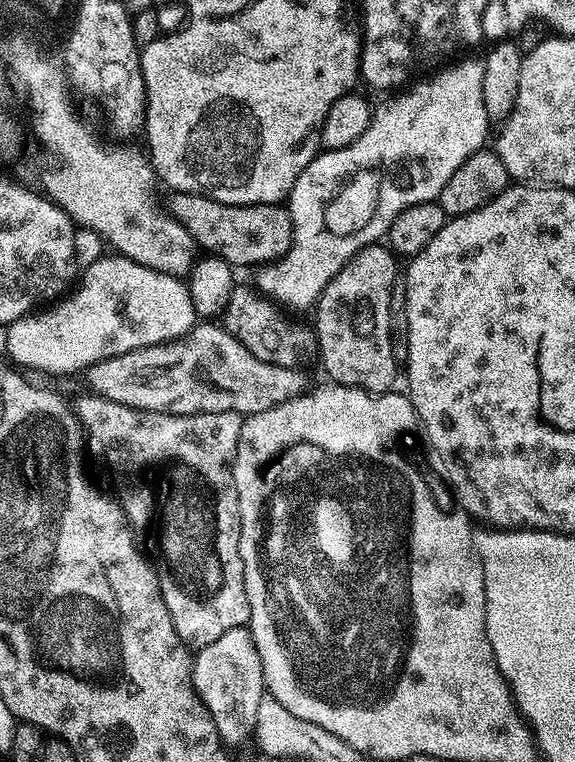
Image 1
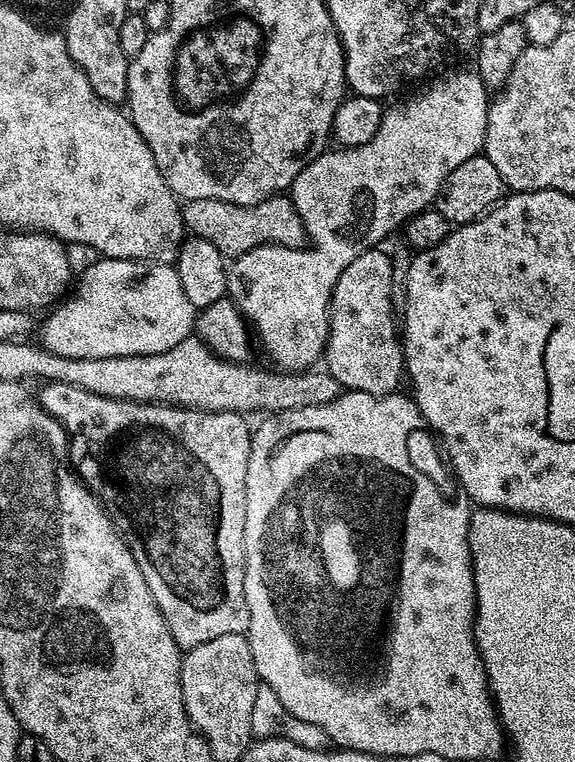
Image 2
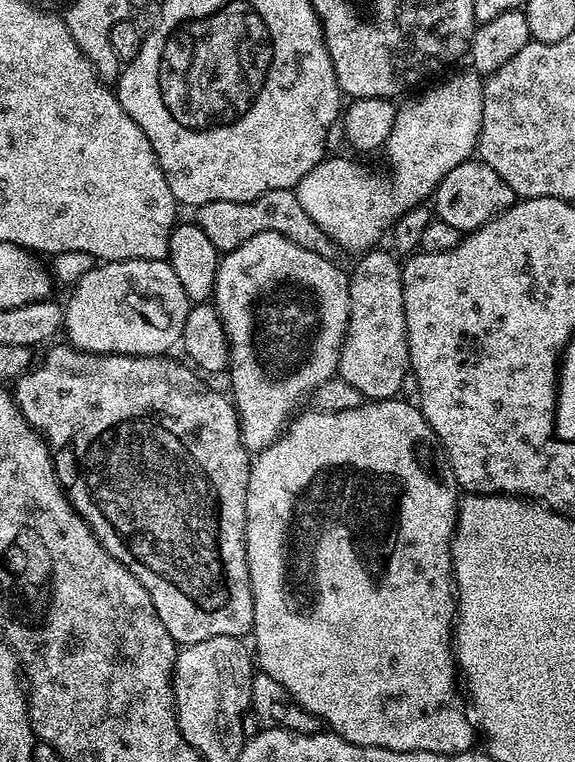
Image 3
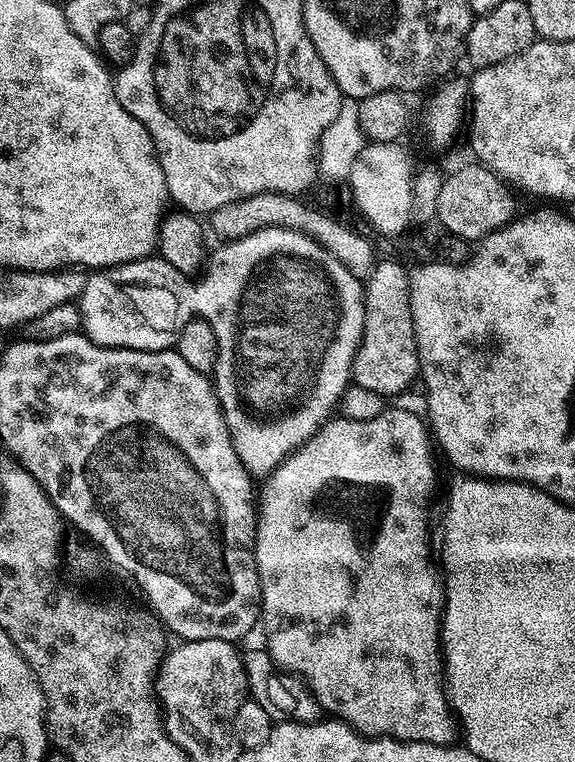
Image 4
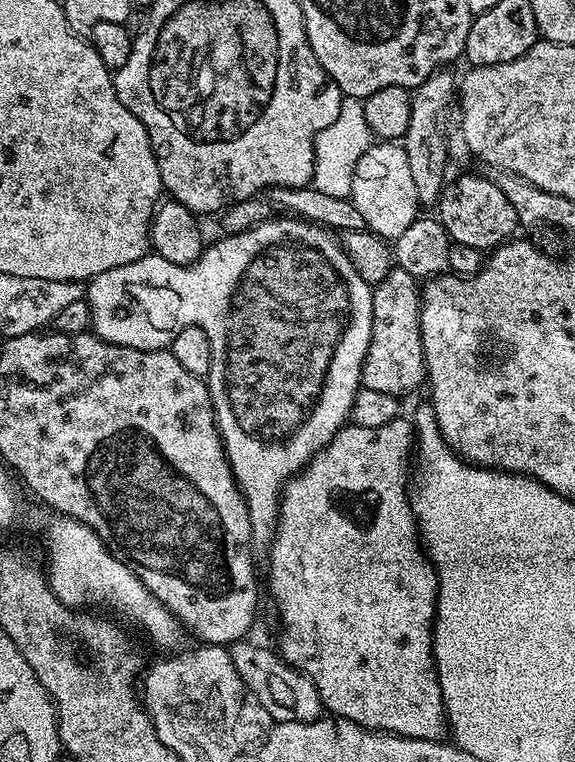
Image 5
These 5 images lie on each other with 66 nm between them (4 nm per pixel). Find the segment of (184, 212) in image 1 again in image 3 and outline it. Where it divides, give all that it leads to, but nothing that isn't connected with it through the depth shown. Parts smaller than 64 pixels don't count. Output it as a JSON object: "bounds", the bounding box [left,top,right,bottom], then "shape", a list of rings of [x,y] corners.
{"bounds":[195,188,342,261],"shape":[[[291,188],[270,190],[266,195],[246,202],[226,202],[225,200],[206,202],[199,205],[195,212],[195,223],[200,225],[206,238],[214,242],[217,253],[220,254],[230,254],[238,250],[238,246],[250,242],[250,238],[263,232],[282,234],[282,238],[302,246],[302,250],[310,250],[330,261],[335,261],[336,255],[341,255],[342,252],[341,247],[323,232],[322,227],[318,226],[310,215],[306,214],[295,191]]]}

